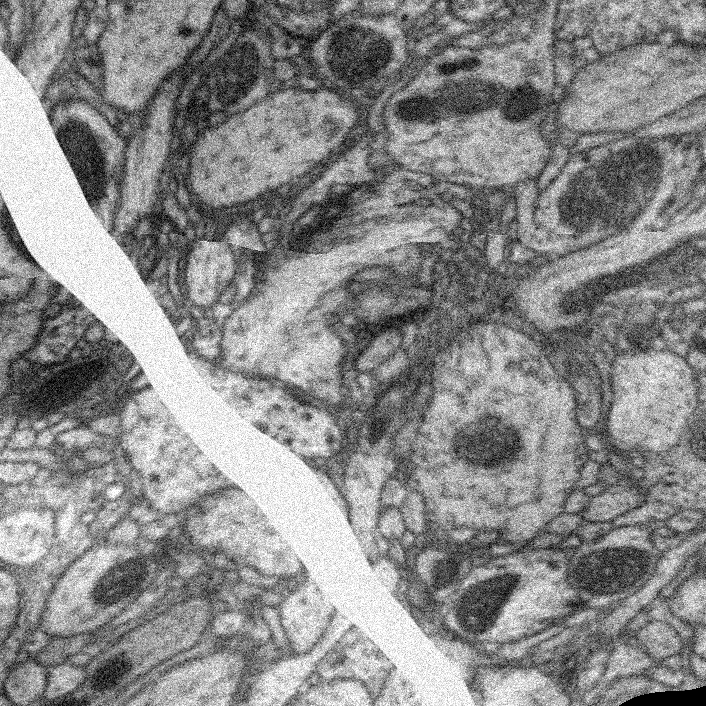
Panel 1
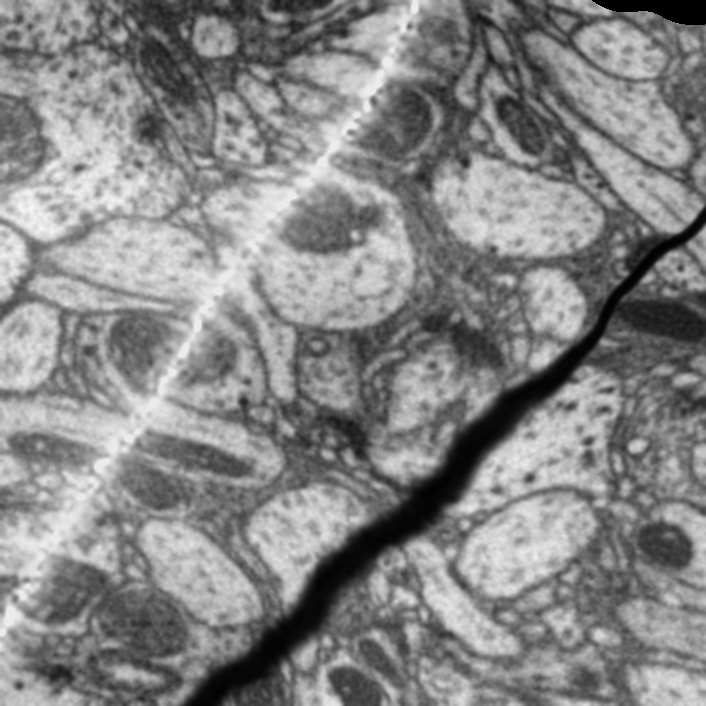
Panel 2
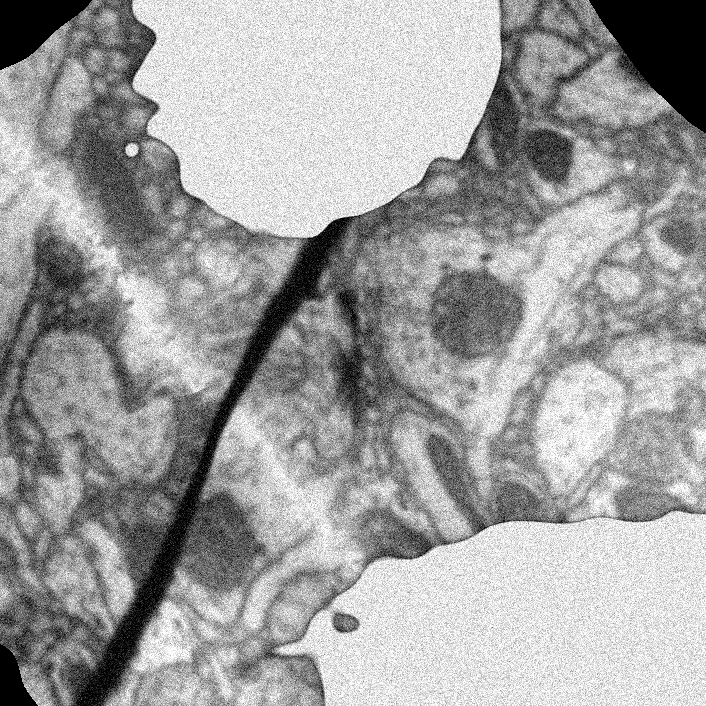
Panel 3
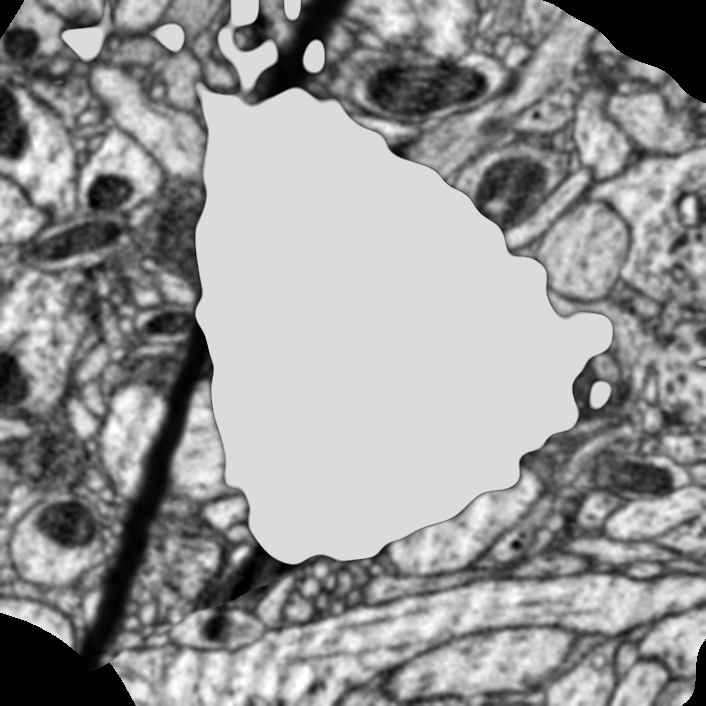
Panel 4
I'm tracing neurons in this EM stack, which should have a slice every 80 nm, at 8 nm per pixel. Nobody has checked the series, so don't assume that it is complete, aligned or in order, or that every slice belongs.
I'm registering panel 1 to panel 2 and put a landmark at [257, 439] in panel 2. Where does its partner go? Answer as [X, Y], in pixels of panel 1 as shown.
[525, 279]

